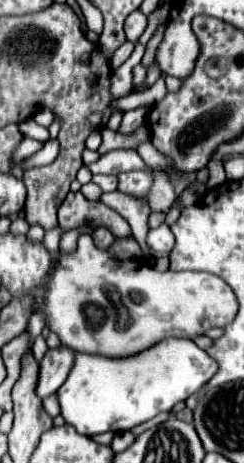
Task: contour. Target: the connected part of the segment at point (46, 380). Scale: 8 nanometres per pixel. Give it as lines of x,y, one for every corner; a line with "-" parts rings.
57,346
53,350
47,350
47,354
41,360
41,372
39,372
39,384
37,384
37,394
41,398
61,388
69,370
73,368
73,352
75,350
69,346

